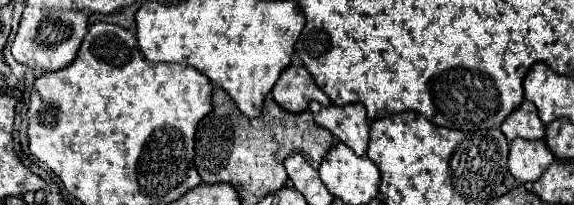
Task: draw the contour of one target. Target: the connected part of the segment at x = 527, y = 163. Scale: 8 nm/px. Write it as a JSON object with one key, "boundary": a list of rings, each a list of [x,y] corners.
{"boundary":[[[516,137],[510,145],[508,169],[520,183],[532,183],[544,173],[544,169],[548,169],[554,159],[556,157],[548,153],[548,145],[544,145],[542,139],[524,141]]]}

